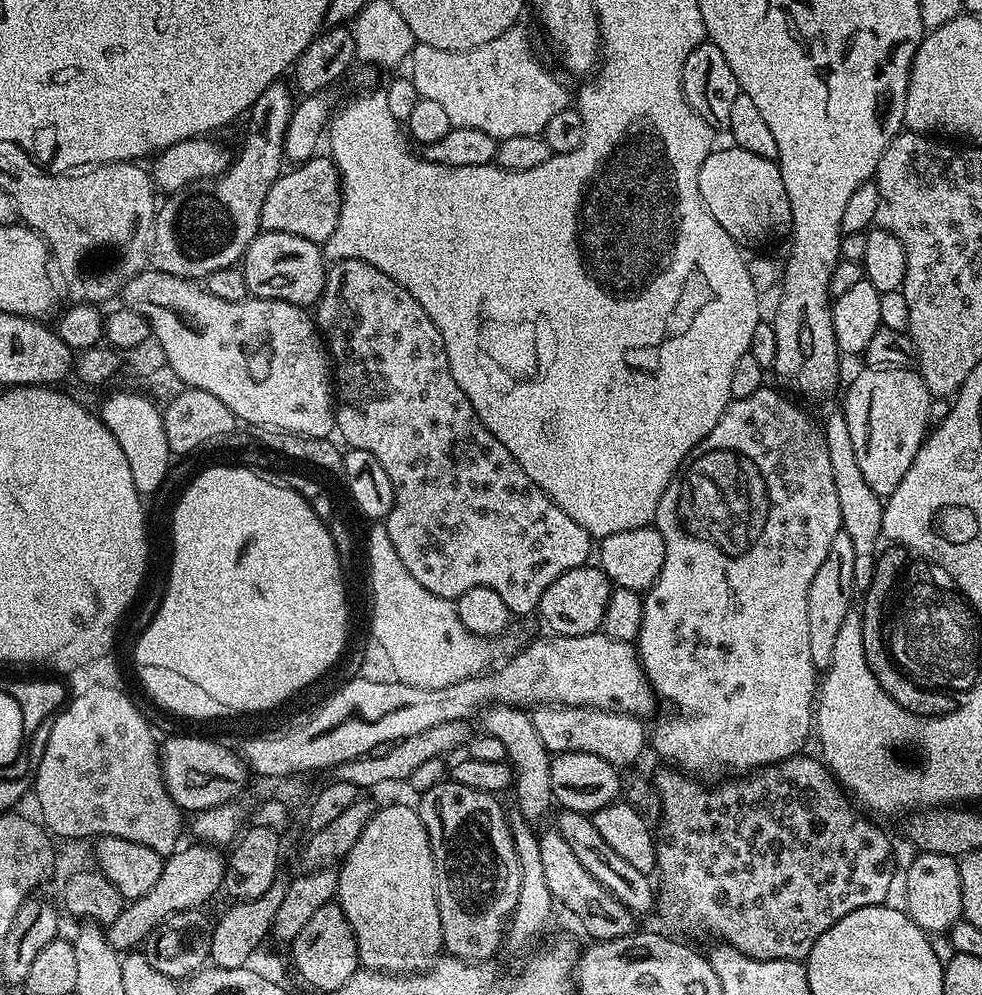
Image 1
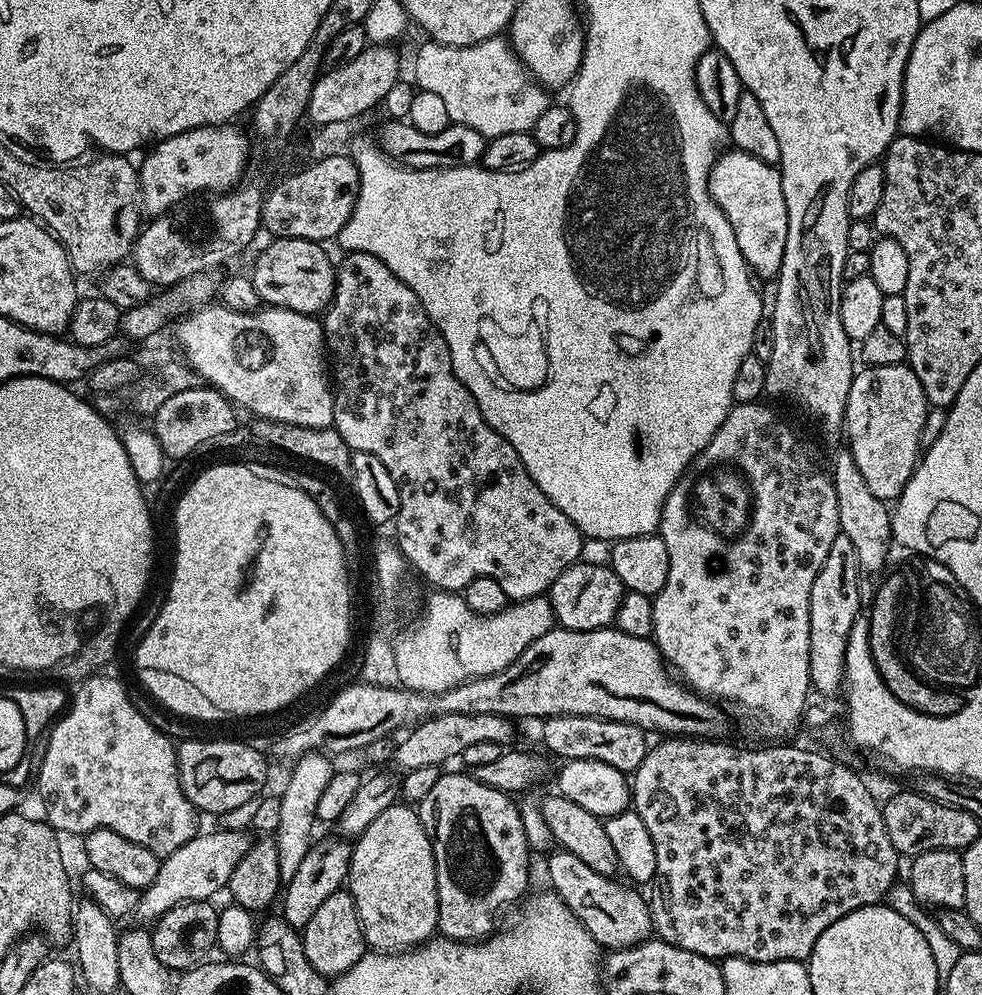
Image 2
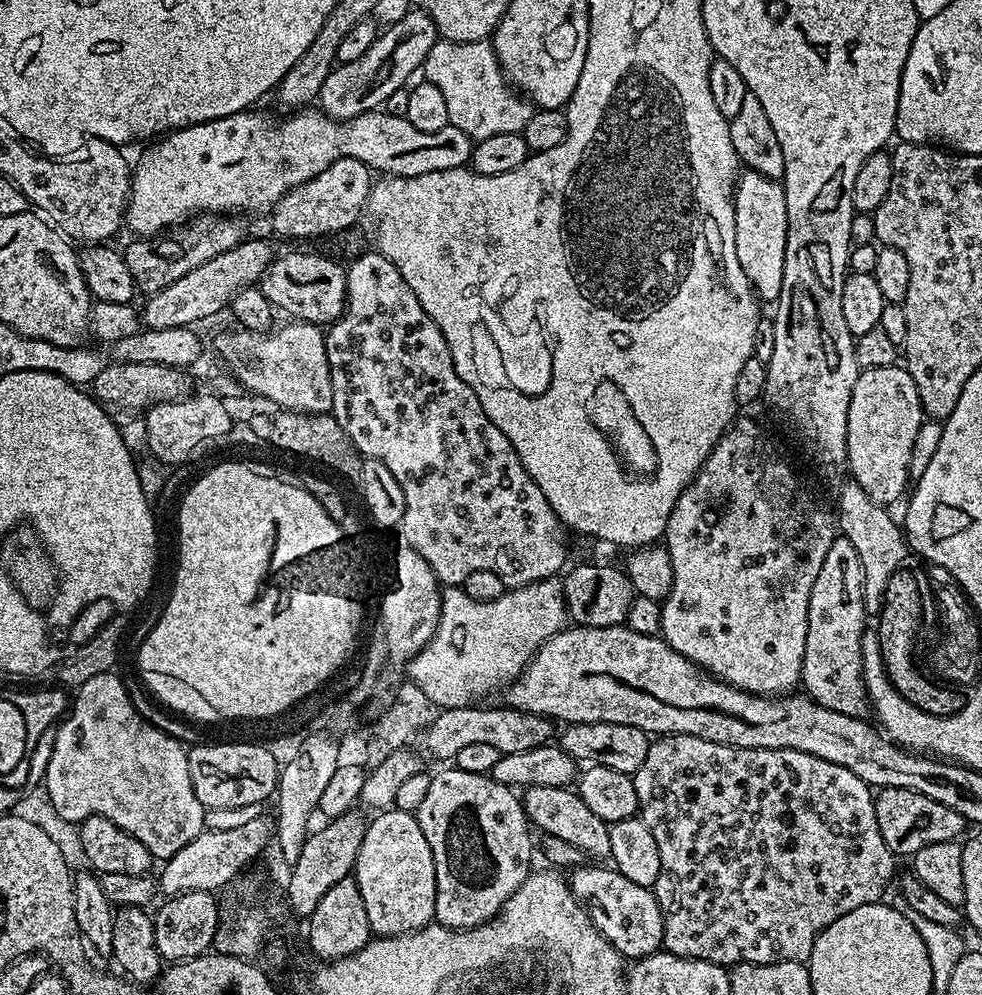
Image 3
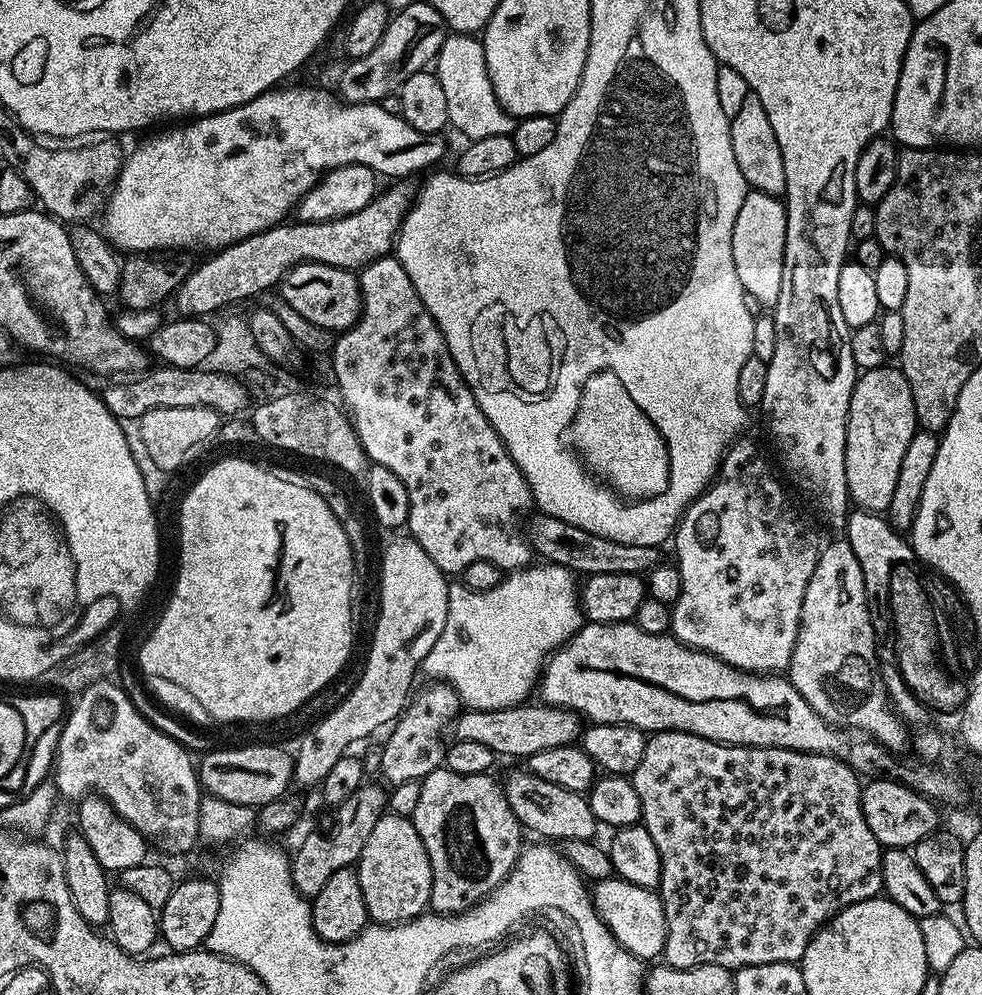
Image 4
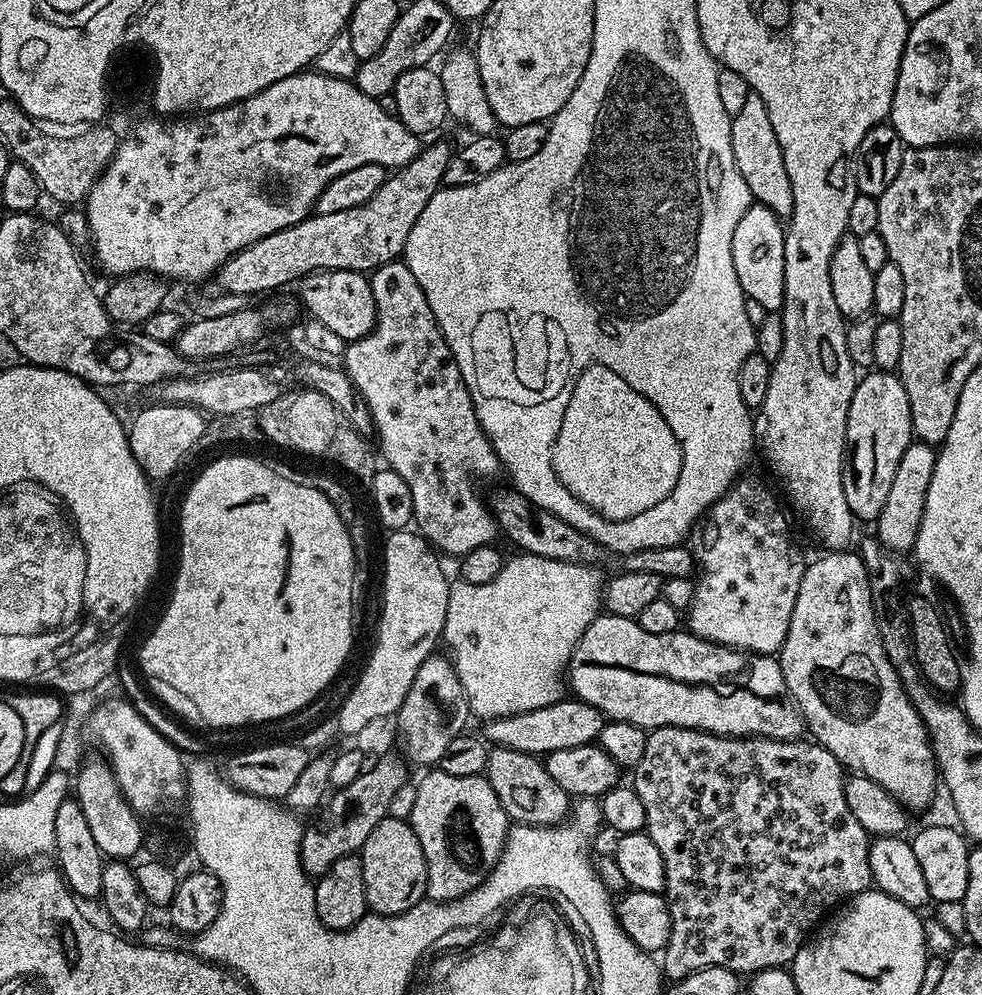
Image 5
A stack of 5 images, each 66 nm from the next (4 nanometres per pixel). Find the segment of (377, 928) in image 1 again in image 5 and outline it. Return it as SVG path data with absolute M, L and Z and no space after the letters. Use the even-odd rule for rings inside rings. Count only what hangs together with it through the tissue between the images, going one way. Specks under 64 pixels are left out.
M388 816L366 838L358 853L362 862L362 878L366 882L366 902L373 913L382 916L400 916L425 899L428 891L426 858L422 846L408 820Z

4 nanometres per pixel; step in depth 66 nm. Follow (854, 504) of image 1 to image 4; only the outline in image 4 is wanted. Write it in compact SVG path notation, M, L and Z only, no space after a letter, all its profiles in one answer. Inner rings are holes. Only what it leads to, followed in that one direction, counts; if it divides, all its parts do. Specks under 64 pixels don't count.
M856 508L849 511L845 521L844 536L851 549L854 550L854 556L862 569L863 588L866 594L867 610L872 618L873 633L877 637L888 634L891 621L890 578L896 565L909 563L913 559L912 547L883 515L864 509Z

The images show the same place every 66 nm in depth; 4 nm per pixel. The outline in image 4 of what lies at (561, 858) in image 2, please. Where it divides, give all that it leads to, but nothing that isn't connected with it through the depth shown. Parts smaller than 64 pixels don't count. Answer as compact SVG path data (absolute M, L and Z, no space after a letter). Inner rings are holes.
M611 878L595 881L591 885L590 895L600 921L607 926L610 934L623 948L630 950L630 954L643 957L645 955L644 948L663 949L668 927L659 891L634 886L619 878Z

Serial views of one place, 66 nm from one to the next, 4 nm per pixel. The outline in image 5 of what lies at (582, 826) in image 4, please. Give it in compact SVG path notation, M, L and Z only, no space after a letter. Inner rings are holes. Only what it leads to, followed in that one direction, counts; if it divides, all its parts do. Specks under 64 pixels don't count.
M493 747L488 753L488 761L483 775L490 782L502 810L506 810L509 821L517 824L548 826L561 823L569 815L570 797L554 778L544 769L544 760L509 748Z

